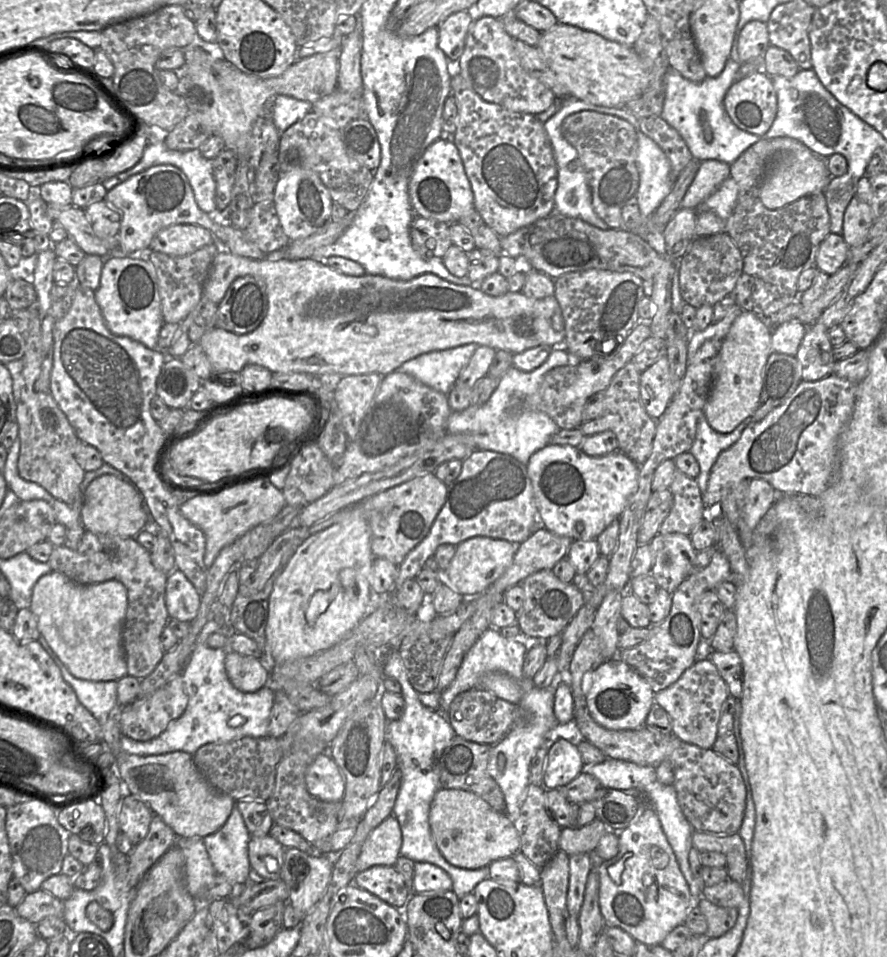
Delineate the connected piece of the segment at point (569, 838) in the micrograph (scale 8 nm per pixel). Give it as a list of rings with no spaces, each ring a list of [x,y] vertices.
[[[598,818],[582,827],[562,828],[559,850],[566,852],[569,856],[591,853],[607,831],[609,830],[606,825]]]

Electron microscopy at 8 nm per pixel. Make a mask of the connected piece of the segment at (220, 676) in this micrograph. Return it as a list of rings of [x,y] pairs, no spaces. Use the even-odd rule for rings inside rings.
[[[208,620],[206,622],[198,634],[194,649],[182,670],[184,689],[188,696],[188,704],[183,714],[171,722],[159,736],[149,741],[137,741],[122,734],[121,745],[125,752],[147,756],[184,751],[194,755],[194,750],[198,750],[205,744],[228,743],[243,737],[260,738],[267,736],[275,692],[269,685],[260,688],[256,692],[242,692],[232,685],[225,669],[226,654],[232,650],[223,647],[210,648],[205,643],[209,635],[218,631],[227,631],[227,628],[223,624],[216,623],[214,620]]]

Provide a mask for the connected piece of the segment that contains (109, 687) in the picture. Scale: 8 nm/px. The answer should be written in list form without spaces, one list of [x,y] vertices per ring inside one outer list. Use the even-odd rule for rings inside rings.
[[[40,634],[37,639],[45,651],[59,667],[64,680],[73,688],[78,700],[102,724],[119,709],[117,701],[117,681],[90,681],[73,676]]]

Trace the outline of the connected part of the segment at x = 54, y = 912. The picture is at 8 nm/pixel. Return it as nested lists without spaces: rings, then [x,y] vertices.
[[[39,889],[26,894],[14,911],[21,918],[37,925],[49,916],[63,918],[64,901]]]

